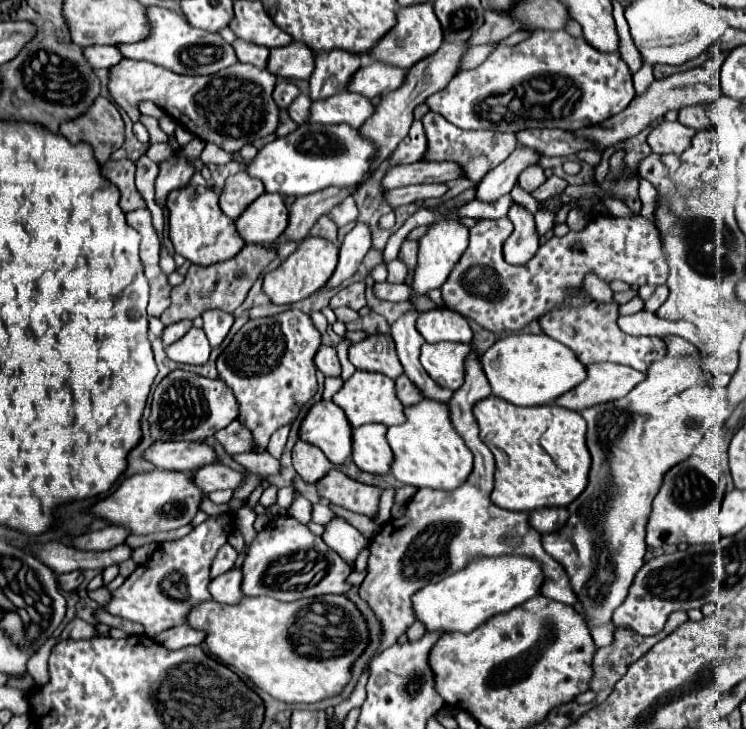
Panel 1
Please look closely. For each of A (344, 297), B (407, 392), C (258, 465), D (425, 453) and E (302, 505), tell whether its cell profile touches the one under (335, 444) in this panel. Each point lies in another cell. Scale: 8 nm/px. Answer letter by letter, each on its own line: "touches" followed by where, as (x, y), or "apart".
A: apart
B: apart
C: apart
D: apart
E: apart

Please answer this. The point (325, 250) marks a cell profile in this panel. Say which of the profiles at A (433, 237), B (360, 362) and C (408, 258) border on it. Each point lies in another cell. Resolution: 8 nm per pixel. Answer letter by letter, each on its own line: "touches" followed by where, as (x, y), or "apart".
A: apart
B: apart
C: apart

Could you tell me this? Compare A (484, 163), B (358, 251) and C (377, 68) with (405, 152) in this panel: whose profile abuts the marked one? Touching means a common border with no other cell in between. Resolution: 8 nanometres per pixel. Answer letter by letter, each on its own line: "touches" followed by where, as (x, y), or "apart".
A: touches (426, 138)
B: apart
C: apart

